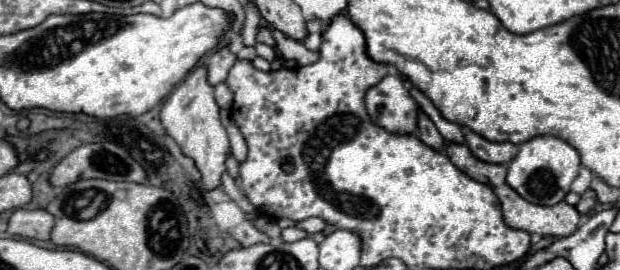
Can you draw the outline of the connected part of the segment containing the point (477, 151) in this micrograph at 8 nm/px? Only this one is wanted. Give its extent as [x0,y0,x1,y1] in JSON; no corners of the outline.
[466,131,518,163]

